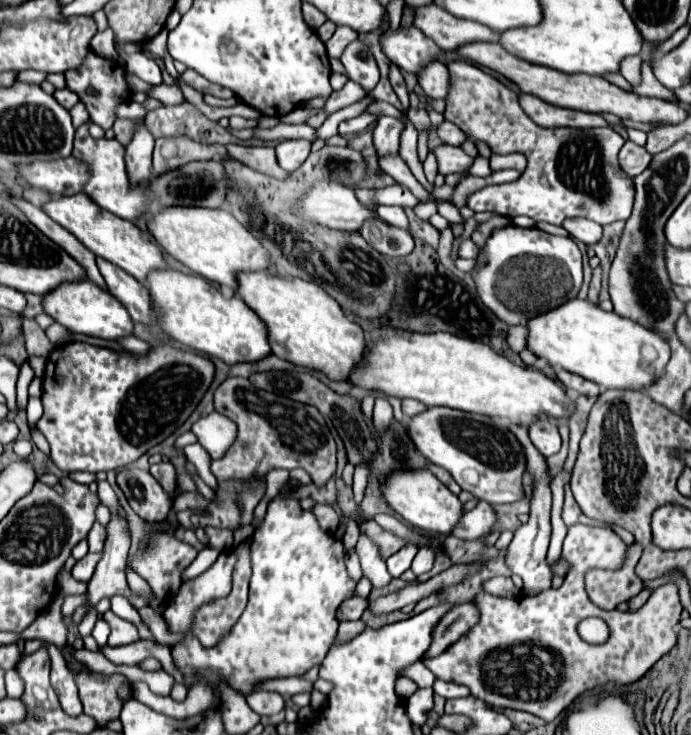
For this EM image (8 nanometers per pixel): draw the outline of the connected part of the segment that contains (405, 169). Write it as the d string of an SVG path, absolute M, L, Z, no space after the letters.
M391 154L391 156L379 156L379 166L383 172L387 172L395 182L399 184L405 184L415 196L419 202L427 200L427 192L425 188L415 180L415 176L411 174L409 166L405 164L405 160L399 156L399 154Z

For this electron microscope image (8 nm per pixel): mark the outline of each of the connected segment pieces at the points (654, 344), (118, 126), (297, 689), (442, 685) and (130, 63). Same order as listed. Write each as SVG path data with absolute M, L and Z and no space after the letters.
M569 300L543 316L527 322L529 348L545 358L553 368L579 374L609 390L641 390L663 378L671 348L657 332L621 318L615 312L605 312L589 300Z
M117 119L113 125L113 130L115 133L115 138L126 147L133 136L133 130L135 129L135 124L139 122L139 119Z
M277 678L277 680L261 682L257 686L257 690L275 690L275 692L279 692L285 698L291 698L291 696L301 694L301 692L311 694L313 692L313 684L307 682L305 678Z
M435 680L433 690L435 690L435 694L439 694L443 698L465 698L465 696L469 696L469 690L461 684L455 684L455 682Z
M137 52L137 54L121 54L119 56L119 62L125 66L127 72L139 76L147 84L161 84L163 82L161 68L151 58L147 58L143 52Z

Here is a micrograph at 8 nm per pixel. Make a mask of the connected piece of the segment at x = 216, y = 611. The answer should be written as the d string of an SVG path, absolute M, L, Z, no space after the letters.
M245 526L241 530L237 530L233 536L235 536L235 542L233 546L239 548L239 562L237 562L237 568L235 568L235 574L233 574L233 592L223 598L223 600L217 600L213 604L207 604L201 608L201 612L197 612L195 616L195 624L193 624L193 634L203 642L203 646L215 646L219 644L219 640L223 640L231 628L235 626L235 622L239 620L239 616L243 614L245 610L245 604L247 604L247 590L249 590L249 578L251 578L251 564L249 564L249 550L247 550L247 542L251 540L251 534L253 534L253 528L251 526Z

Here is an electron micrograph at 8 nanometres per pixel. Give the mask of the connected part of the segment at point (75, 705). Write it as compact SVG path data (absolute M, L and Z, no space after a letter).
M27 640L25 642L25 652L27 654L37 652L41 648L47 650L47 654L49 654L49 660L51 660L51 686L55 688L63 710L69 716L79 716L83 712L83 708L81 708L81 700L77 696L77 684L75 684L71 672L67 670L67 664L65 664L59 648L51 642L45 642L45 640Z

